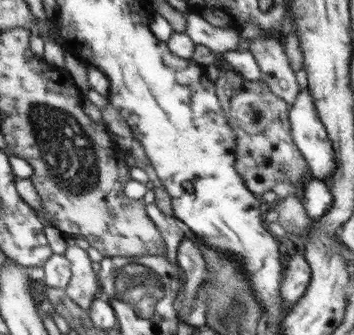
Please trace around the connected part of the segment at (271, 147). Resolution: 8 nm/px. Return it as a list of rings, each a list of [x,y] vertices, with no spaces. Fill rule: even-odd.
[[[220,70],[214,83],[236,141],[235,169],[246,188],[261,198],[264,192],[272,190],[276,182],[302,182],[301,178],[308,174],[309,167],[292,138],[289,123],[291,105],[277,97],[266,81],[246,80],[235,70]]]

